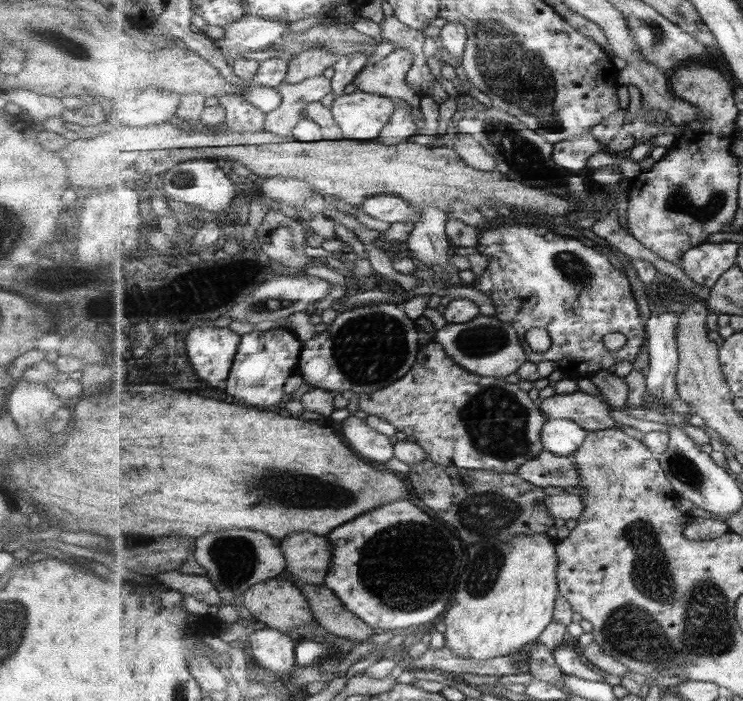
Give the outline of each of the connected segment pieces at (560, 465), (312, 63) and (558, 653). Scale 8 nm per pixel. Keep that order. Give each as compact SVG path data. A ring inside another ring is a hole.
M548 451L539 454L535 461L519 467L517 474L541 488L546 486L567 488L581 484L579 470L574 466L571 457L561 457Z
M317 48L316 50L305 50L296 54L291 60L287 60L287 78L283 80L288 84L297 86L305 79L321 76L327 68L333 64L329 63L329 58L334 52L326 48Z
M561 647L553 650L557 665L564 674L573 675L588 681L603 682L605 671L592 664L582 653L573 648Z

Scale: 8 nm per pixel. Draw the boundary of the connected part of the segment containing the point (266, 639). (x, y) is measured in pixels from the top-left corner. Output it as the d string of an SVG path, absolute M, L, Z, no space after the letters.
M271 627L262 628L255 630L245 640L248 645L247 649L250 659L258 662L262 668L273 671L278 676L289 676L297 668L298 663L296 662L295 648L297 648L298 644L282 630Z

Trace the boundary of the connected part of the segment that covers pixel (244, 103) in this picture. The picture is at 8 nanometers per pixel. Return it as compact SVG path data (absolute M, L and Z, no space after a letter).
M227 93L227 95L220 96L218 104L227 109L224 127L237 133L264 130L265 117L268 117L268 114L259 110L257 106L253 106L245 98L235 93Z

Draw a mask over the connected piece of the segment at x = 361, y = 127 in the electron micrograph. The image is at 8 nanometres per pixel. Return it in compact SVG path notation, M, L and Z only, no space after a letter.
M355 90L339 95L330 109L347 140L376 140L395 114L396 100Z

